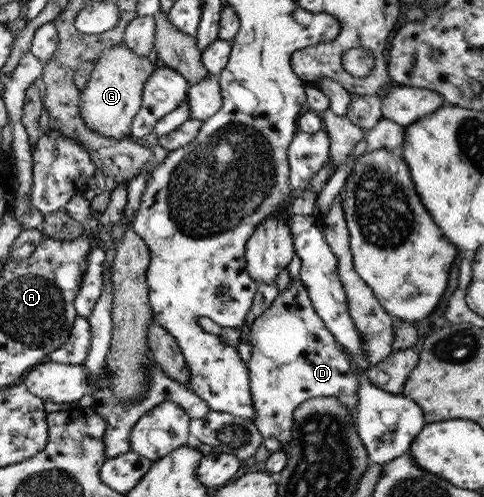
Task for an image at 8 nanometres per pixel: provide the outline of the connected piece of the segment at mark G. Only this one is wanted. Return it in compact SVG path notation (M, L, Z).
M116 44L103 51L95 62L91 80L80 91L80 117L92 131L102 137L124 141L131 134L135 117L143 108L143 91L147 80L155 74L158 62L149 57L140 57L131 47Z

